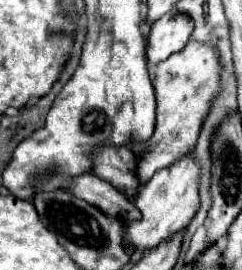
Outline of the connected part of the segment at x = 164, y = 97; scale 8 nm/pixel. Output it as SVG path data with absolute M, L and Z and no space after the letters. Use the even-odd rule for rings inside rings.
M189 41L183 51L173 53L167 61L161 61L155 67L155 97L157 97L155 131L151 139L133 141L129 145L137 159L135 175L139 179L139 185L145 185L155 171L171 167L179 157L187 155L195 147L201 123L217 91L219 91L219 61L211 45Z

